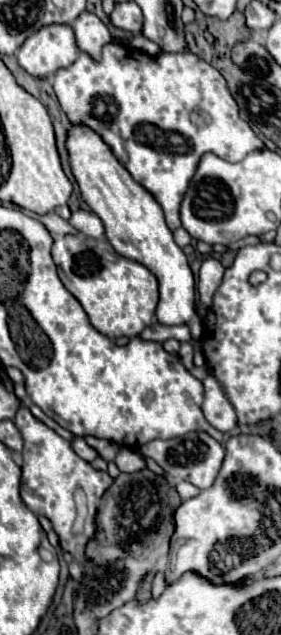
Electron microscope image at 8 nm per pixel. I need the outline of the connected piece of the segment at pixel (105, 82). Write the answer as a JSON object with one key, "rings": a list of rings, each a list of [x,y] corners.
{"rings":[[[107,43],[101,61],[93,61],[87,53],[79,53],[71,67],[55,73],[53,87],[67,119],[73,125],[89,127],[111,147],[113,155],[131,177],[163,207],[169,229],[181,227],[179,205],[203,153],[215,153],[225,161],[241,161],[247,153],[265,149],[247,121],[241,119],[239,107],[221,73],[191,53],[163,53],[151,57],[131,47],[125,49],[119,43]]]}

